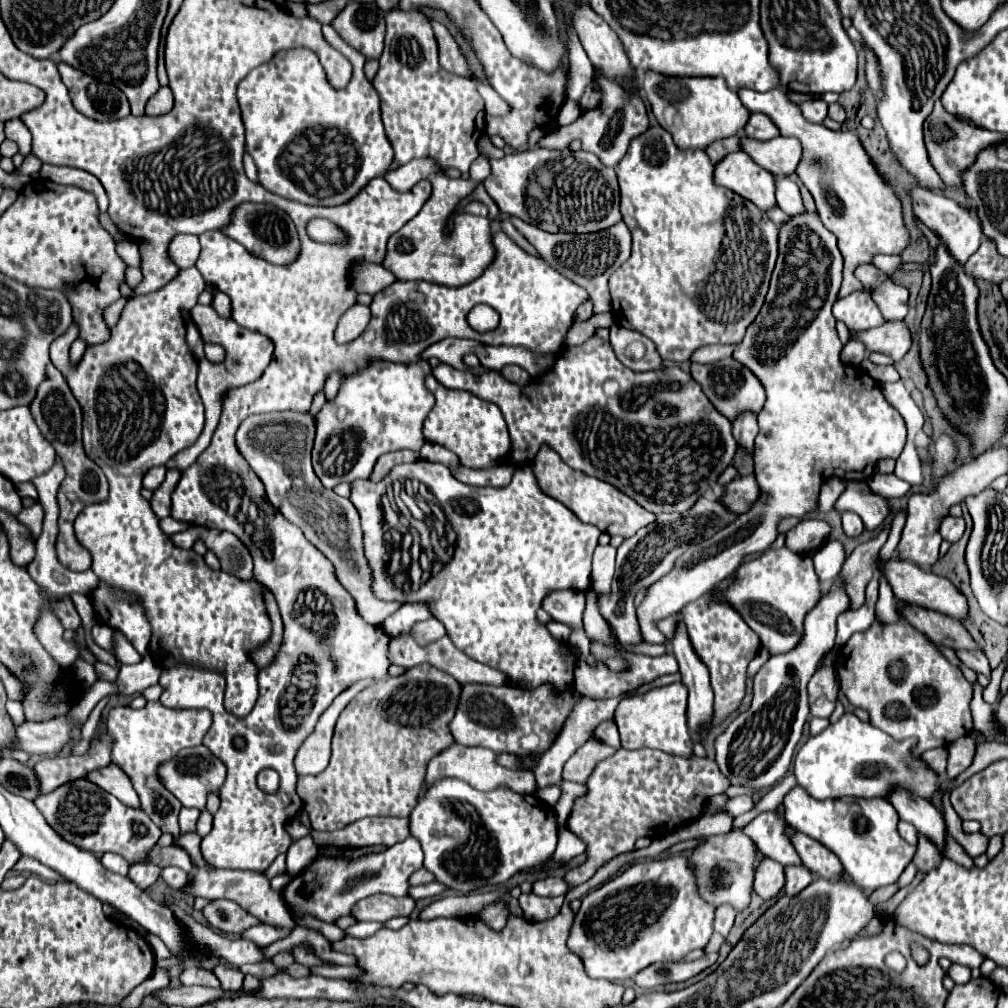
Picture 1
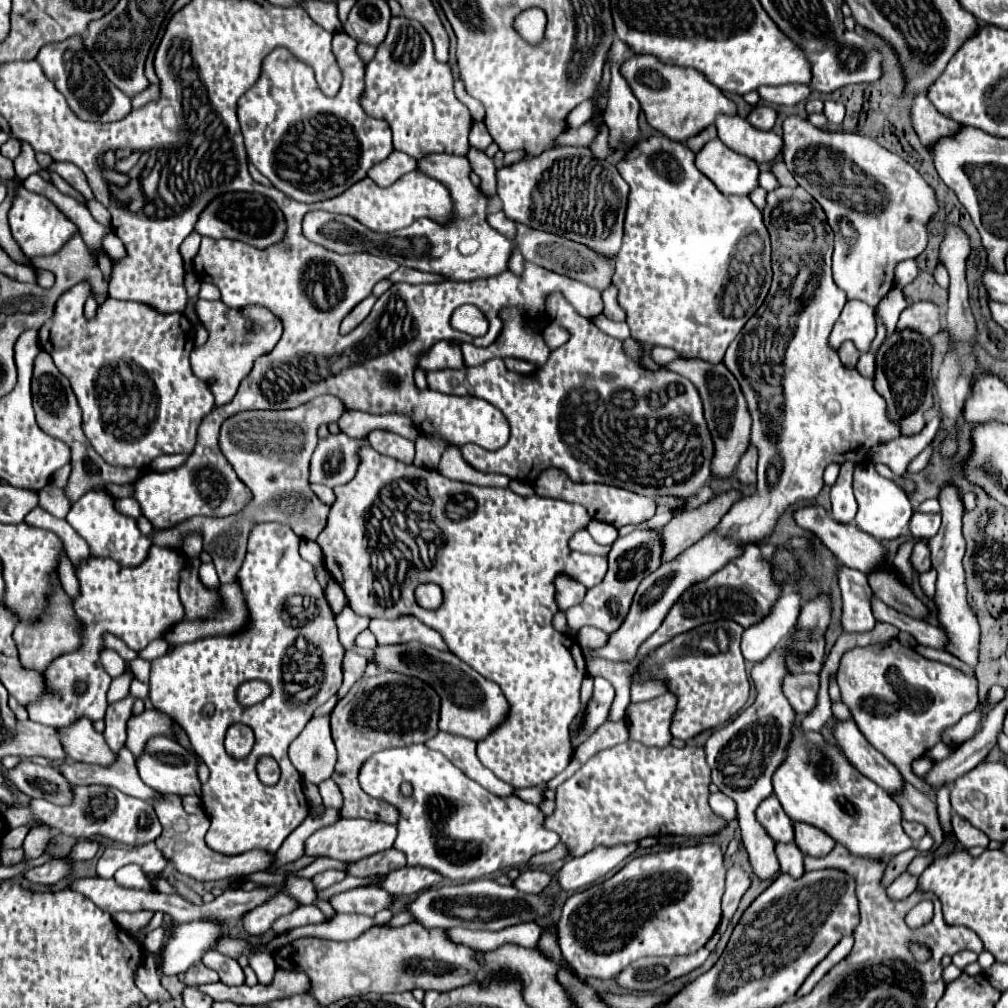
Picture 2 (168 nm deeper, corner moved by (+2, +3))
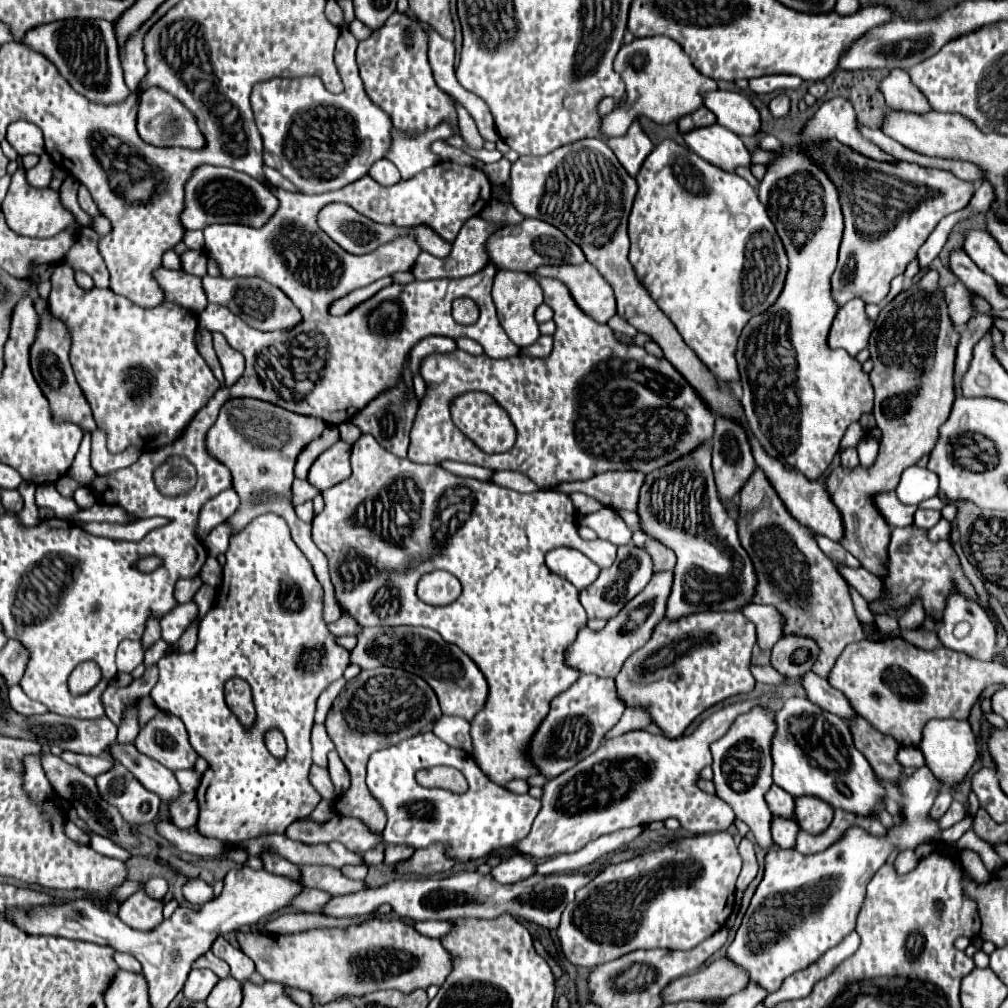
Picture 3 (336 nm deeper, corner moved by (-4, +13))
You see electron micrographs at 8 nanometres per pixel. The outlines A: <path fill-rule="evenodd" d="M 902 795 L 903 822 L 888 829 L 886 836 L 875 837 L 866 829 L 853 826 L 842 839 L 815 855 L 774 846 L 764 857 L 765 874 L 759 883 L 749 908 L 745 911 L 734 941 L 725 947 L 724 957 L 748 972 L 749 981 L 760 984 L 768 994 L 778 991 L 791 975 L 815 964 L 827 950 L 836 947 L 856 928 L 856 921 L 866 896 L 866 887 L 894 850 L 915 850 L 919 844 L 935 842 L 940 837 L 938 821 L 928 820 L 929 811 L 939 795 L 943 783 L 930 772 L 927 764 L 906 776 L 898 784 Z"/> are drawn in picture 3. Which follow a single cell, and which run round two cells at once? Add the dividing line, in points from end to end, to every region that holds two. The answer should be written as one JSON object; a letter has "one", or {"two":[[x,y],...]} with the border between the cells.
{"A":"one"}

